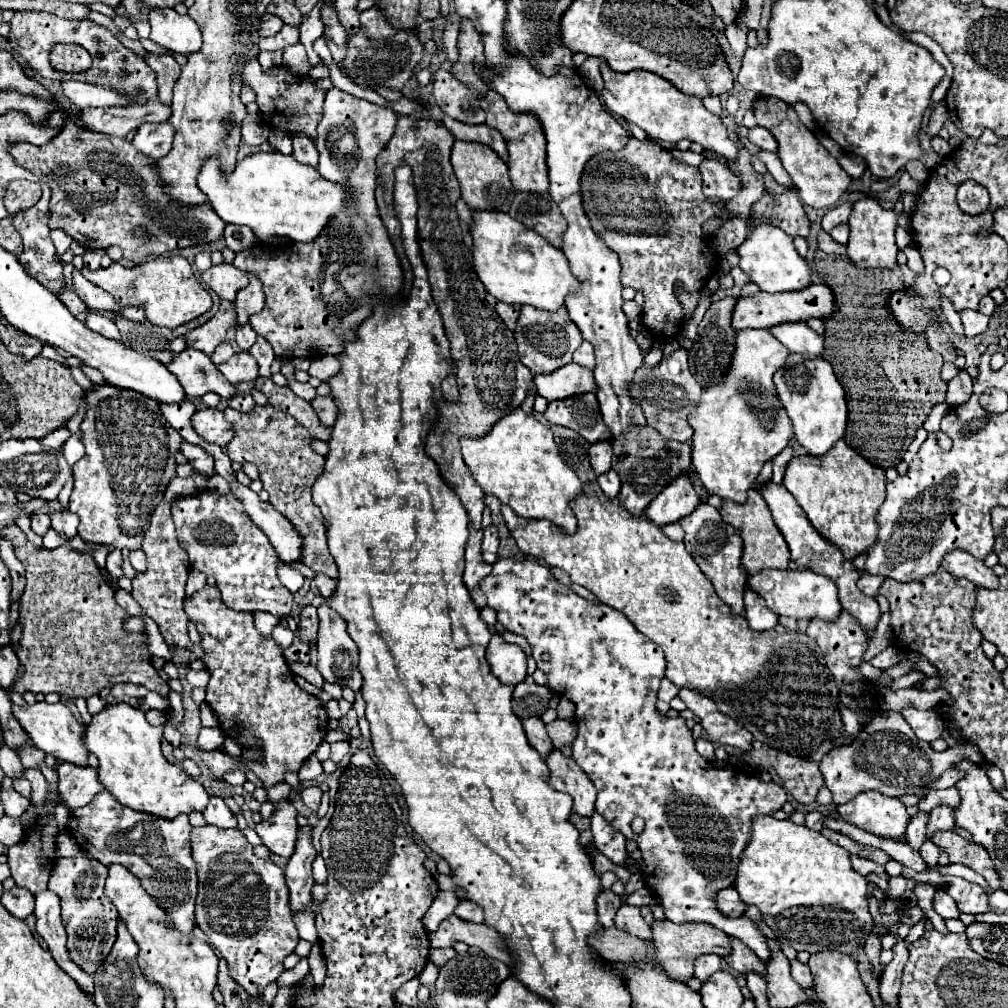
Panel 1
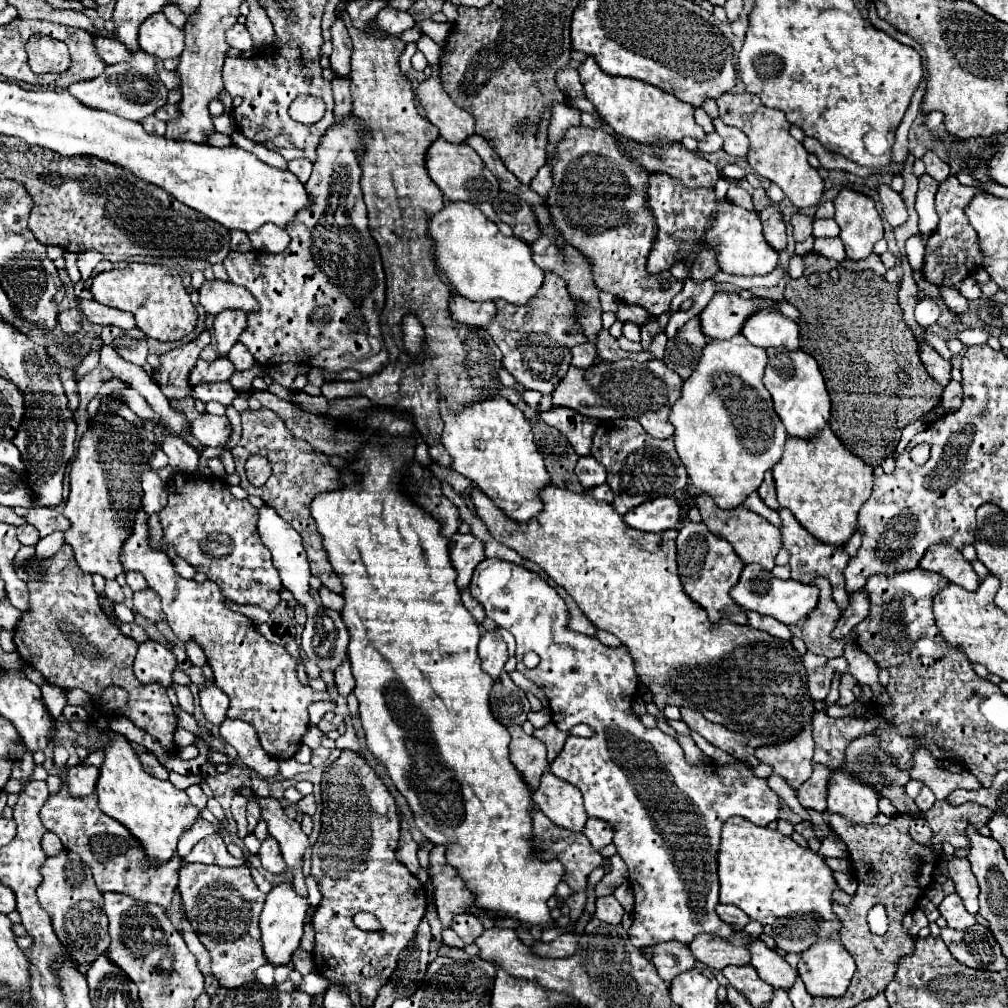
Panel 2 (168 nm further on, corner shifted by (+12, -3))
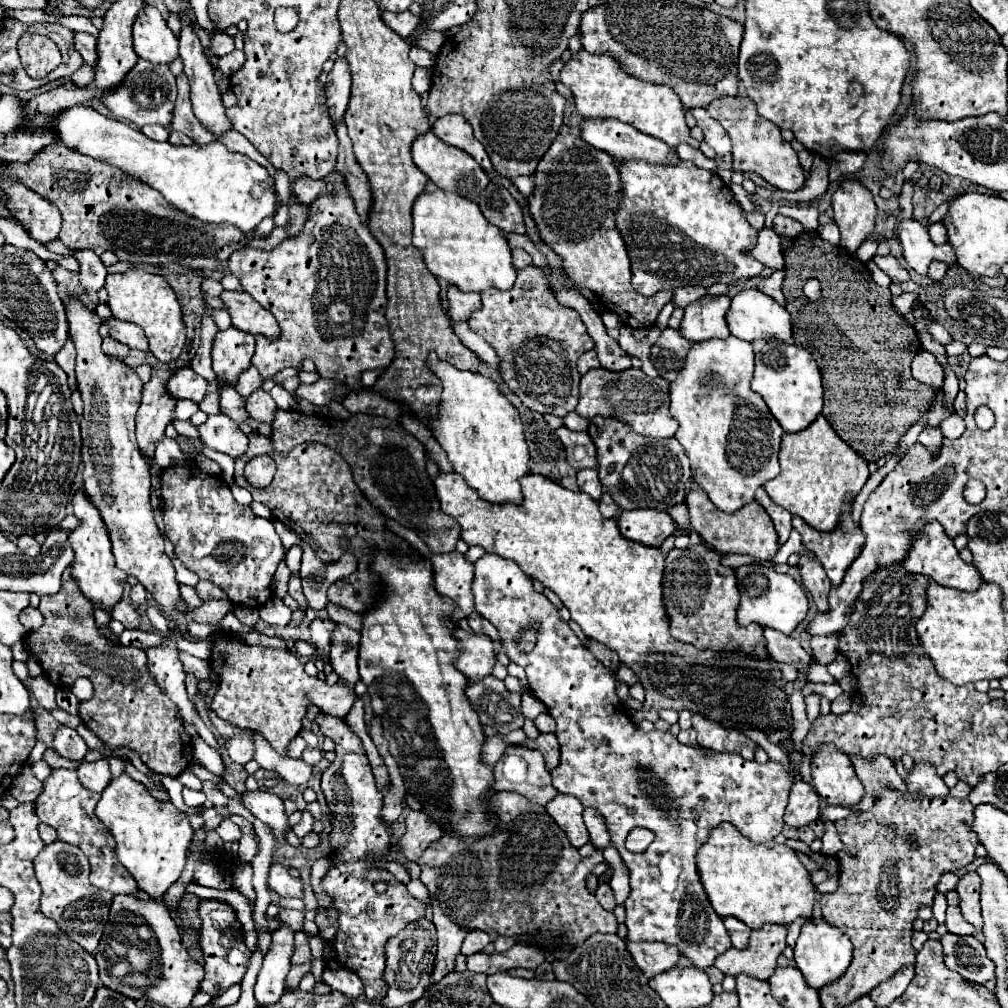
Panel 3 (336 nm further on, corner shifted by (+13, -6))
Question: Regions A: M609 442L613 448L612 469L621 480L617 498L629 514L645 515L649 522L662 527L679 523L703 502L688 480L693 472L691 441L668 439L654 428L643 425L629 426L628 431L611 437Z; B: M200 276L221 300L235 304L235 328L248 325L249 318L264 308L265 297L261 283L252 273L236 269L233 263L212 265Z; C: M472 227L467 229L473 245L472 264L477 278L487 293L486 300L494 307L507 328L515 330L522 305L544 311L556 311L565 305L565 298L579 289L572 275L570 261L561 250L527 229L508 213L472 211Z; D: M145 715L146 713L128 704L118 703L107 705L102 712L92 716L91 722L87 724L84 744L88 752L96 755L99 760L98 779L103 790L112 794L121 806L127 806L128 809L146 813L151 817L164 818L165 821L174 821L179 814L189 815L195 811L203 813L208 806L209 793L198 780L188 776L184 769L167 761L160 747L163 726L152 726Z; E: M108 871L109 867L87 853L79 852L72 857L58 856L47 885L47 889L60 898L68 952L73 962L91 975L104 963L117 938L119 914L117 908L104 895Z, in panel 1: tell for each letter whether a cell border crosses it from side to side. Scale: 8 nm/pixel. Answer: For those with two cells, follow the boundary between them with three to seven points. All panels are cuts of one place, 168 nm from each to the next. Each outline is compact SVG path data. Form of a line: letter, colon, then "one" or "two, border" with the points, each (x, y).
A: two, border (687, 475), (683, 474), (667, 485), (645, 507), (643, 510), (645, 514)
B: two, border (249, 273), (248, 283), (234, 296), (234, 302)
C: two, border (487, 295), (490, 294), (501, 301), (520, 306)
D: one
E: one

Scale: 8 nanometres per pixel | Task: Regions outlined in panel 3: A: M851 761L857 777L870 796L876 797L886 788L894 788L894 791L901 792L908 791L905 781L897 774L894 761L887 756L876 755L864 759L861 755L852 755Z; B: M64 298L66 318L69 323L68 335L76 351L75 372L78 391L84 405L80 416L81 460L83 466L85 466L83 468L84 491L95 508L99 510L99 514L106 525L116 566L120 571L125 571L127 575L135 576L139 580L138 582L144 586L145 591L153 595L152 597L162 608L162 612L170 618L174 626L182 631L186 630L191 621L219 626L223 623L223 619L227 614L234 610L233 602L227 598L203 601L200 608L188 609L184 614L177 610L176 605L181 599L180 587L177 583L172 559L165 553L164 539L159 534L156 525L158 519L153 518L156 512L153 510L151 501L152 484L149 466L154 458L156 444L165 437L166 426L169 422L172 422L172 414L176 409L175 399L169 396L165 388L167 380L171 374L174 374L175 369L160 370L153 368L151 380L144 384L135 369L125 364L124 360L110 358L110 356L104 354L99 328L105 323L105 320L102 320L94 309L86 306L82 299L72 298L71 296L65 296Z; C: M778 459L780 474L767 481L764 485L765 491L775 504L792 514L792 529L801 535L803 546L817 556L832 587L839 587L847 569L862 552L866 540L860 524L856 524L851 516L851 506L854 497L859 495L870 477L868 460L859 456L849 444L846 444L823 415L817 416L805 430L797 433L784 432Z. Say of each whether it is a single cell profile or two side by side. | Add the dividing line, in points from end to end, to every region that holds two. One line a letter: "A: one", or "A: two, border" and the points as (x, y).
A: one
B: two, border (144, 384), (141, 388), (141, 399), (134, 420), (135, 441), (139, 452), (150, 462)
C: two, border (853, 497), (843, 503), (837, 525), (831, 531), (816, 530), (798, 515), (792, 515)

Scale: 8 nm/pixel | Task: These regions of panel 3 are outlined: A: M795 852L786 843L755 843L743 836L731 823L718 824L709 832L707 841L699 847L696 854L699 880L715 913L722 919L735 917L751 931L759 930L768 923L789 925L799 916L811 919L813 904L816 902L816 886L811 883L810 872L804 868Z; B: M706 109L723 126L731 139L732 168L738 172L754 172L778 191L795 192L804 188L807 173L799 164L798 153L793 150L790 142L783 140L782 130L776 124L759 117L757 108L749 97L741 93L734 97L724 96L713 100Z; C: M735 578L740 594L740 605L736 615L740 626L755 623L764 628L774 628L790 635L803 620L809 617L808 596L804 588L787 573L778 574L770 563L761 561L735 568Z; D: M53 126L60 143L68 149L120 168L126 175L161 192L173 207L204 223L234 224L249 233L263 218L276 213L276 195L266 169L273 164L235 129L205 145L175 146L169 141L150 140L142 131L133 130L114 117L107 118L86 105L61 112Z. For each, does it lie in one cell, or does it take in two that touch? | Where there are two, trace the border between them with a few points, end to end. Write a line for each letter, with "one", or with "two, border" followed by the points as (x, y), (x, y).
A: one
B: one
C: one
D: two, border (217, 139), (228, 148), (247, 155), (265, 168)

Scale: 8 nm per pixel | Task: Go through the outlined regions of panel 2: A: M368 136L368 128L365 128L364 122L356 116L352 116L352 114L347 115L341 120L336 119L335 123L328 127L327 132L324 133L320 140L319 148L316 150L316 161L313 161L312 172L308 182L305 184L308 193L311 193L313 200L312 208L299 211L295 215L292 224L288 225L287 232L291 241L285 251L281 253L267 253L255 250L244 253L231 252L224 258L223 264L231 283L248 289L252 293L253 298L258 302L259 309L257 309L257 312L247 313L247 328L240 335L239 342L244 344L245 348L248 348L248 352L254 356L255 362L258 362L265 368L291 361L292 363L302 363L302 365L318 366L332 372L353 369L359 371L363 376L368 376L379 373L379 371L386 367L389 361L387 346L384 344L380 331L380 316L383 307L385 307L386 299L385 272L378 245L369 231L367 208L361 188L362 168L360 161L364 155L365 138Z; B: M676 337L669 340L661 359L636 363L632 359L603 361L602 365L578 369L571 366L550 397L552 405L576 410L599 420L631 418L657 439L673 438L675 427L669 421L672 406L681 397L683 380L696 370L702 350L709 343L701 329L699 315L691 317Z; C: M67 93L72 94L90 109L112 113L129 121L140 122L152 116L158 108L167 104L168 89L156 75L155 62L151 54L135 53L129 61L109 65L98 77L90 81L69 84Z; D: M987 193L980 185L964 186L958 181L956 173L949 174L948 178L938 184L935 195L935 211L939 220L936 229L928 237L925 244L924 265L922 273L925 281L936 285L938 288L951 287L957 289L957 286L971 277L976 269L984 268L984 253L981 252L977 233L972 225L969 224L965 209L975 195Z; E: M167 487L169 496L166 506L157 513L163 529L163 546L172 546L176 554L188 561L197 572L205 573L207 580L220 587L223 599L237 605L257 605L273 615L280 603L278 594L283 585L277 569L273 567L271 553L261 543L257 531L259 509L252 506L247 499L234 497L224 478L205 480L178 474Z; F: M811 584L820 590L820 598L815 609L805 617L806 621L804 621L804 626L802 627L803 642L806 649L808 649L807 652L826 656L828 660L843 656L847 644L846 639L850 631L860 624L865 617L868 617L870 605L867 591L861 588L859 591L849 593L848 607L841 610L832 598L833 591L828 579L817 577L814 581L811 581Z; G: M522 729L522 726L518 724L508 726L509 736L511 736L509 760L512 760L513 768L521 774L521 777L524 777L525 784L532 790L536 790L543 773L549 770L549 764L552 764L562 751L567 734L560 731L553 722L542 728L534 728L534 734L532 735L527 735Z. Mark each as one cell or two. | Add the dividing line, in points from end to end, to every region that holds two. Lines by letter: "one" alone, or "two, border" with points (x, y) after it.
A: one
B: two, border (663, 358), (663, 361), (683, 379)
C: one
D: one
E: one
F: two, border (843, 610), (837, 619), (831, 635), (833, 637), (842, 637), (845, 640)
G: two, border (533, 735), (544, 745), (546, 759), (549, 763)

